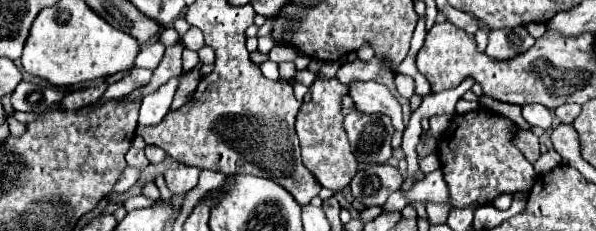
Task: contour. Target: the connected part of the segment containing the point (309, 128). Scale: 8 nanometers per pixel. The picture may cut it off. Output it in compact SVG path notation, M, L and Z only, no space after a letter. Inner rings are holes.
M317 76L317 80L311 86L315 106L301 108L295 122L295 130L301 140L303 164L319 180L319 184L329 190L341 190L343 186L347 186L359 168L359 162L351 150L347 132L343 128L343 114L341 114L343 94L347 94L347 86L341 84L337 78Z

